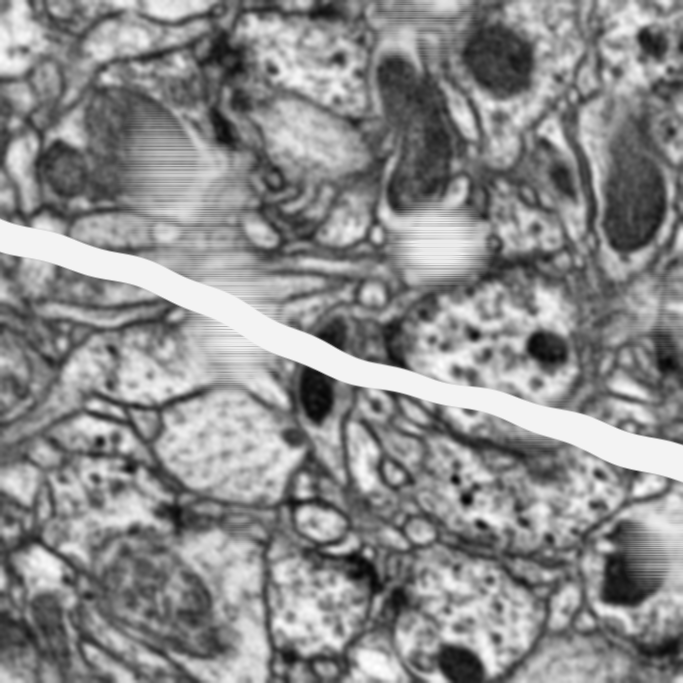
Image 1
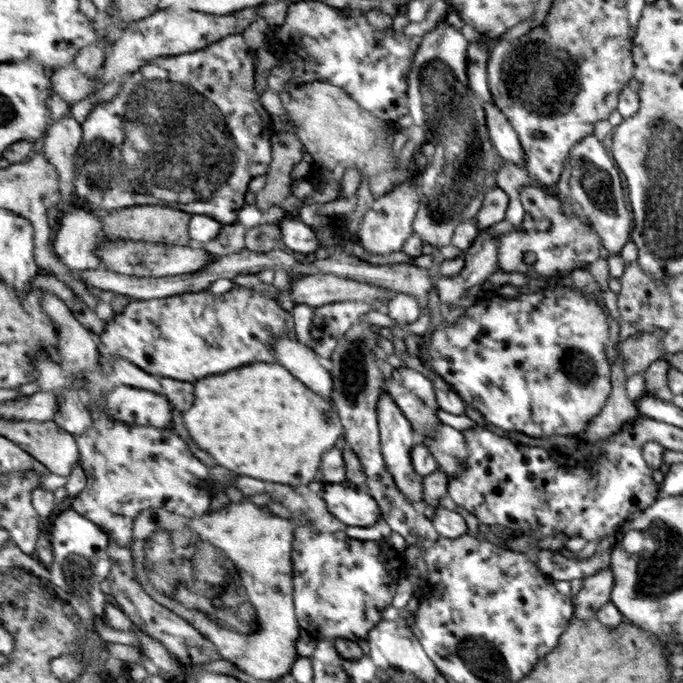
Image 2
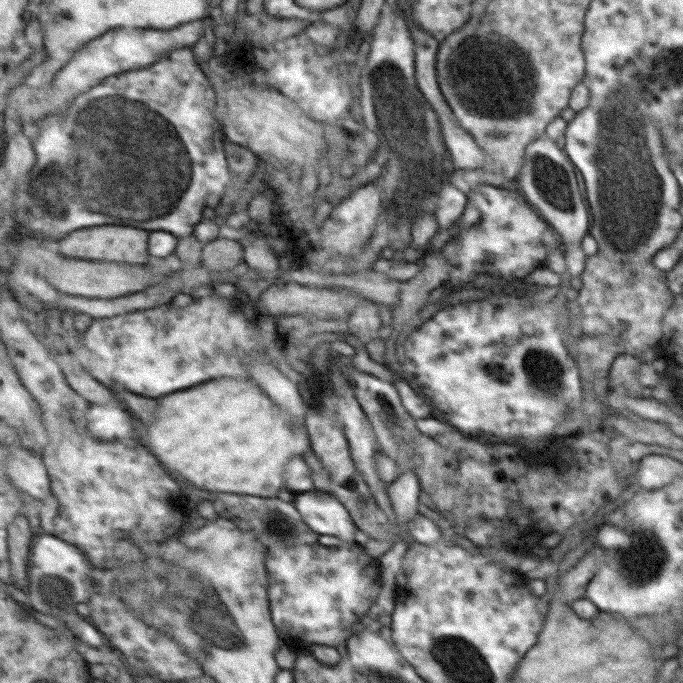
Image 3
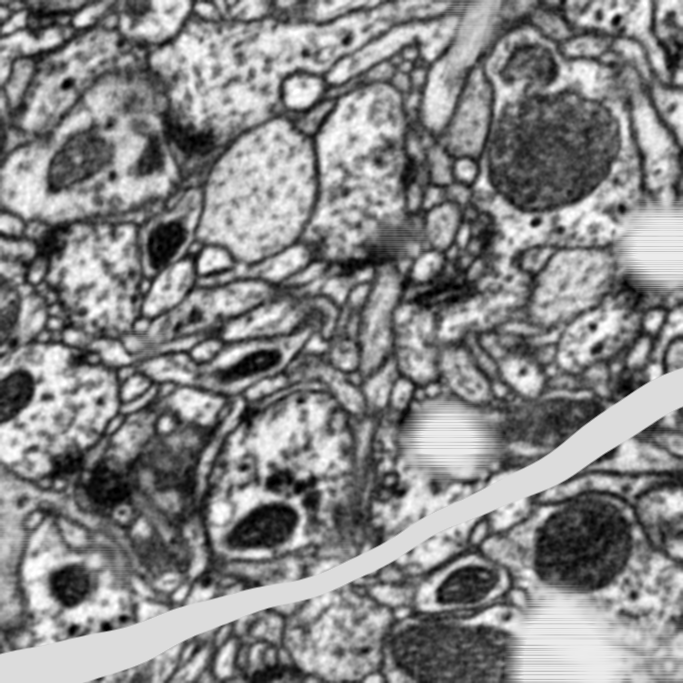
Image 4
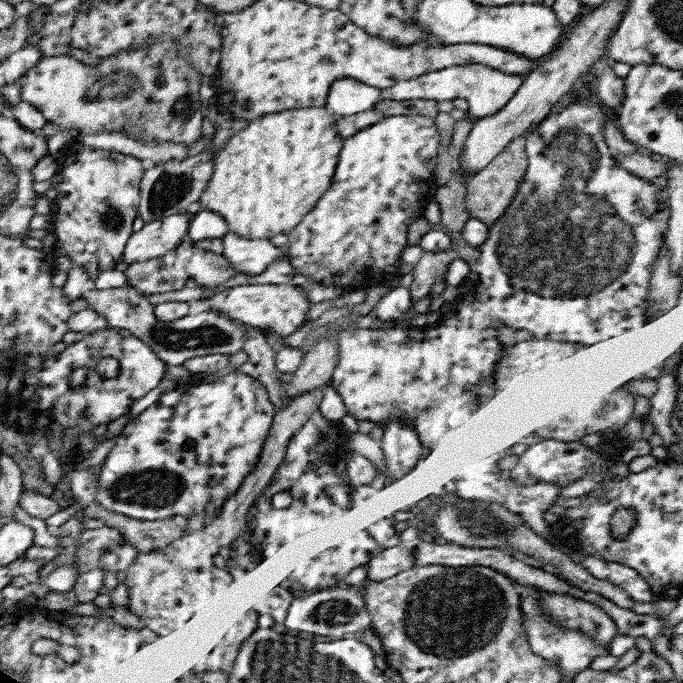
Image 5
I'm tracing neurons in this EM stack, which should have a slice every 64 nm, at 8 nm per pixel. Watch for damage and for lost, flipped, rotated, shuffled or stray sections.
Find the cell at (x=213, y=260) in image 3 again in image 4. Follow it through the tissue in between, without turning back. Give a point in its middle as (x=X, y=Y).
(x=441, y=221)

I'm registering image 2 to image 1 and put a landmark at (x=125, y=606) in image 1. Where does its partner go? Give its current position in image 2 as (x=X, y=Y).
(x=154, y=574)

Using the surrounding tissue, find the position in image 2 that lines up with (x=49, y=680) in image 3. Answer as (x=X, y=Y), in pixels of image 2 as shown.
(x=69, y=658)

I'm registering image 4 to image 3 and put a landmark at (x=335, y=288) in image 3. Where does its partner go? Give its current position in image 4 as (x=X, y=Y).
(x=391, y=334)

